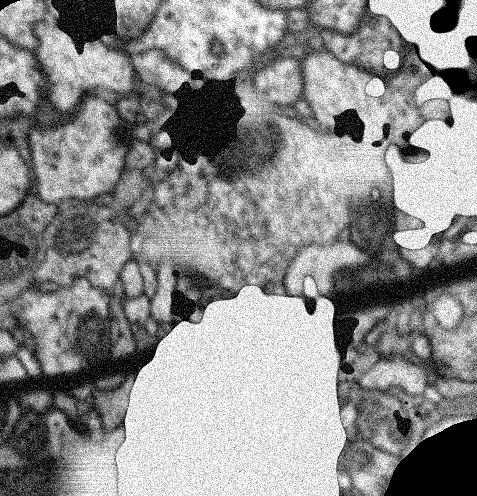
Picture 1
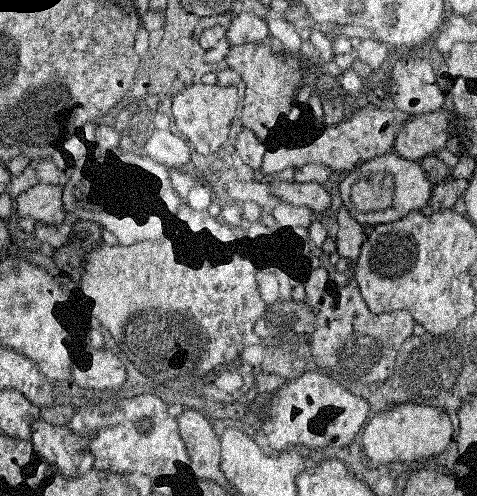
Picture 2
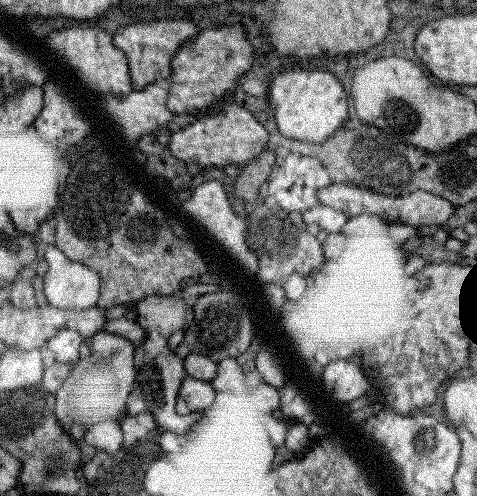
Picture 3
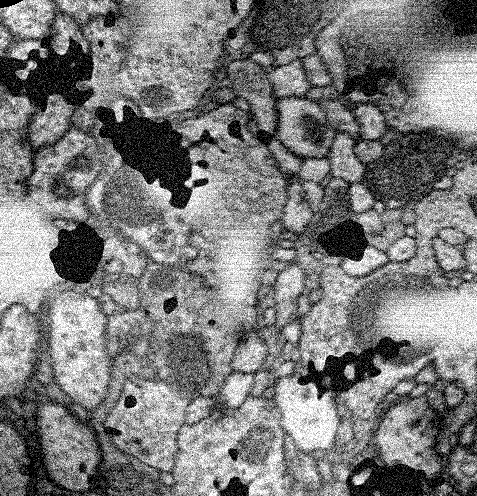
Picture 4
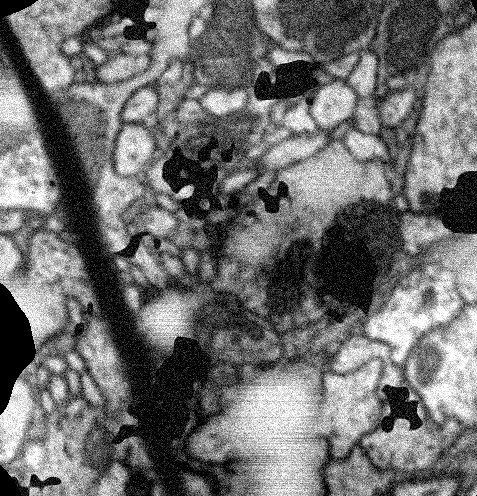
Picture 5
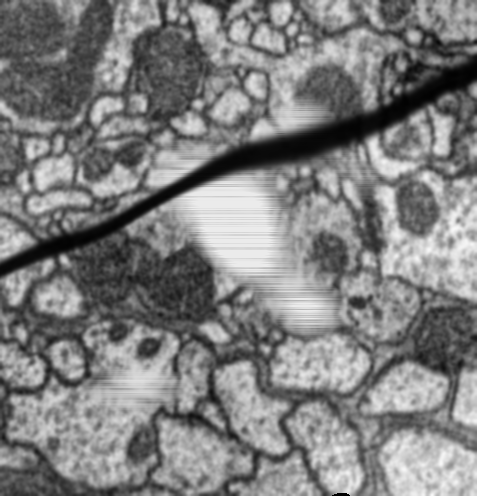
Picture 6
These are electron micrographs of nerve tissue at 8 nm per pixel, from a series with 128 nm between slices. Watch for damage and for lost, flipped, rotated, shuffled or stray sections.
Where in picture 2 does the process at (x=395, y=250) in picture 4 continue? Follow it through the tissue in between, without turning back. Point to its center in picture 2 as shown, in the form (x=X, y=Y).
(x=228, y=78)

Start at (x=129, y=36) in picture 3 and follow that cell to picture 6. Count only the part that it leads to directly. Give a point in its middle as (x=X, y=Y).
(x=282, y=487)

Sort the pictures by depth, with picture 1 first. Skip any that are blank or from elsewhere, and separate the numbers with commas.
1, 2, 6, 4, 5, 3

